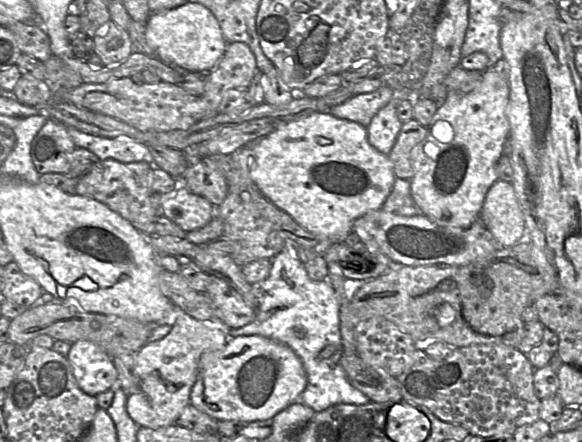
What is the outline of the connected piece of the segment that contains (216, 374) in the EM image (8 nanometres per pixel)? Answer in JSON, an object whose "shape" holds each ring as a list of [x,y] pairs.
{"shape":[[[258,335],[241,336],[229,338],[223,348],[201,355],[197,378],[190,392],[190,405],[217,421],[268,420],[298,401],[306,386],[305,369],[290,347]]]}

